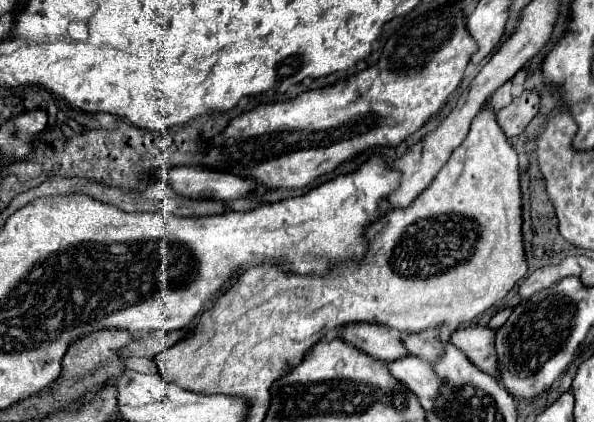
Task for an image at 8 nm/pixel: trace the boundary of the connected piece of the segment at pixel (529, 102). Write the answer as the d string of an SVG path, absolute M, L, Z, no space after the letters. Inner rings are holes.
M523 91L521 97L513 99L507 107L495 113L495 119L507 137L517 137L525 131L529 121L535 117L539 109L539 93Z

